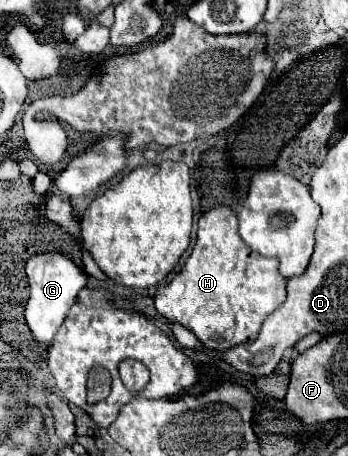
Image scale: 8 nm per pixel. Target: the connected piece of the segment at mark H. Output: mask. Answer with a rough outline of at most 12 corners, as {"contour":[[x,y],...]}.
{"contour":[[215,207],[153,305],[221,351],[257,339],[287,297]]}

